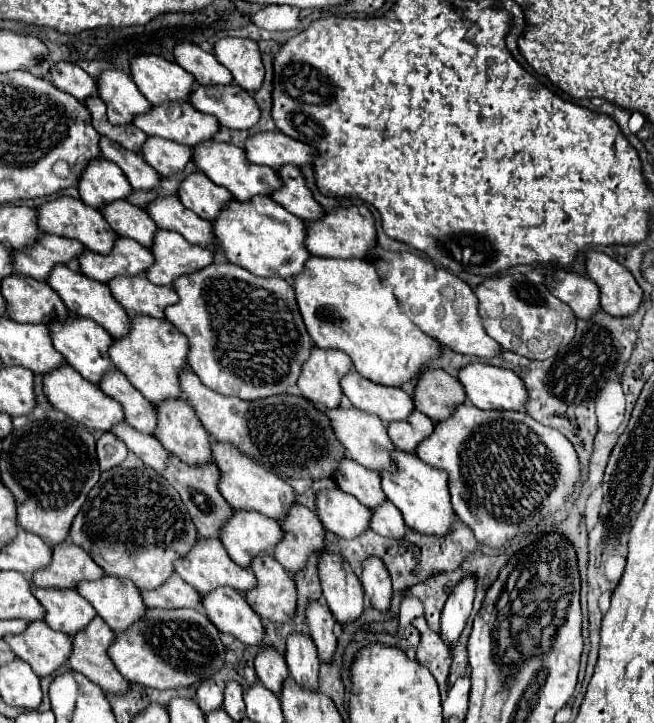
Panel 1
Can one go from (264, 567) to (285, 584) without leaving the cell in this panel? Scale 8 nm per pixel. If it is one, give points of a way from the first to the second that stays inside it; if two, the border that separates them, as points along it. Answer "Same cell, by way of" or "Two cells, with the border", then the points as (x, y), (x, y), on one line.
Same cell, by way of (272, 577)

